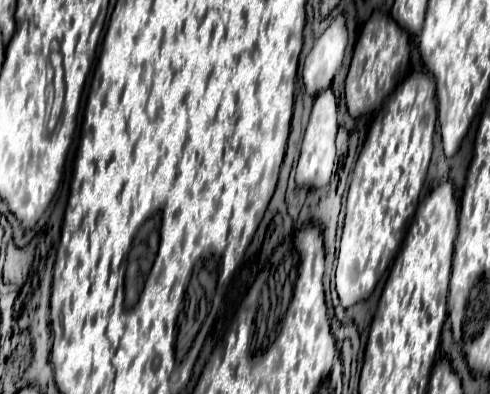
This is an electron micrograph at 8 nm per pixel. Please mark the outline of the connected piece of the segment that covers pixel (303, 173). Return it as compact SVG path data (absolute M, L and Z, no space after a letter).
M330 88L318 92L318 96L314 98L314 106L310 112L310 120L304 132L304 140L302 140L302 150L300 150L300 158L298 158L298 166L296 166L296 182L304 188L320 188L326 186L330 182L330 176L334 172L334 164L336 164L336 146L334 146L334 138L336 138L336 130L338 130L338 120L336 120L336 100Z

